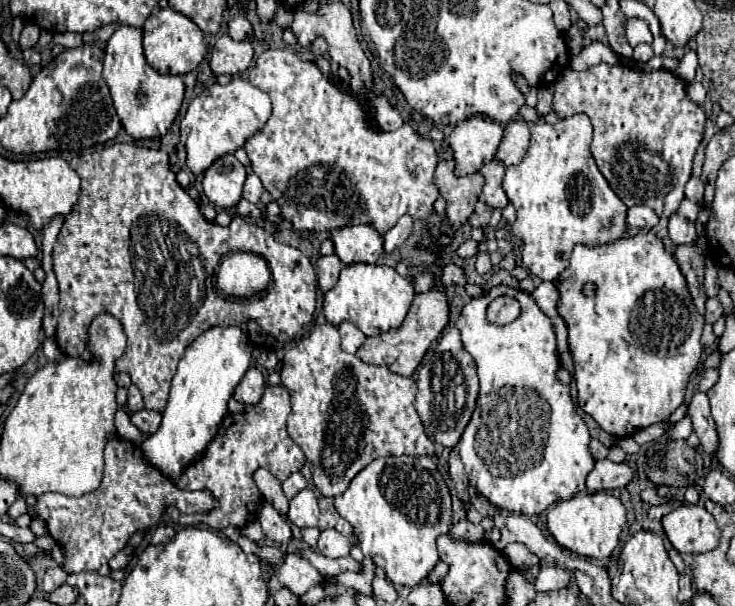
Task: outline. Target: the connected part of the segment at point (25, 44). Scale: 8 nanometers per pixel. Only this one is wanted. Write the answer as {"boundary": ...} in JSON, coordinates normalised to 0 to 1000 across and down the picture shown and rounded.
{"boundary":[[[37,40],[29,53],[29,63],[26,63],[26,76],[34,83],[34,79],[42,79],[48,76],[53,66],[53,43],[50,40]]]}

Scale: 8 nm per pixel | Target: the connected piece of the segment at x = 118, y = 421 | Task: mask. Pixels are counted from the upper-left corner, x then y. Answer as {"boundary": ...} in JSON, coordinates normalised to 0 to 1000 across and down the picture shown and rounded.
{"boundary":[[[165,673],[159,683],[156,683],[156,706],[159,706],[159,716],[173,726],[173,729],[181,729],[181,733],[192,733],[195,729],[195,716],[178,700],[176,693],[176,683],[170,673]]]}

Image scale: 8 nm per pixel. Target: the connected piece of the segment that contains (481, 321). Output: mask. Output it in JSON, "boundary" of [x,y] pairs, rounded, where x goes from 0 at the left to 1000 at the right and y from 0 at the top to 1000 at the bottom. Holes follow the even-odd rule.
{"boundary":[[[673,472],[663,485],[644,492],[638,502],[630,505],[627,521],[622,528],[622,541],[627,545],[633,578],[646,591],[654,630],[649,670],[622,733],[622,746],[641,789],[641,802],[652,802],[652,812],[676,838],[687,838],[693,845],[714,851],[736,848],[752,828],[771,825],[785,812],[793,812],[796,789],[810,769],[810,759],[801,746],[804,719],[777,660],[777,640],[758,627],[758,607],[763,604],[763,591],[758,584],[752,531],[736,515],[722,485],[693,472]],[[682,485],[695,485],[709,502],[709,521],[690,538],[665,535],[660,525],[665,498]]]}

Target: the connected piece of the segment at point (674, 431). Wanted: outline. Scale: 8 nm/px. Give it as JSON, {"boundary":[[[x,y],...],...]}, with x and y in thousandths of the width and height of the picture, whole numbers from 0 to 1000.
{"boundary":[[[932,686],[929,693],[924,693],[918,703],[913,703],[910,706],[910,716],[913,716],[913,723],[935,723],[937,716],[943,713],[943,706],[940,706],[940,693],[937,693],[937,686]]]}

